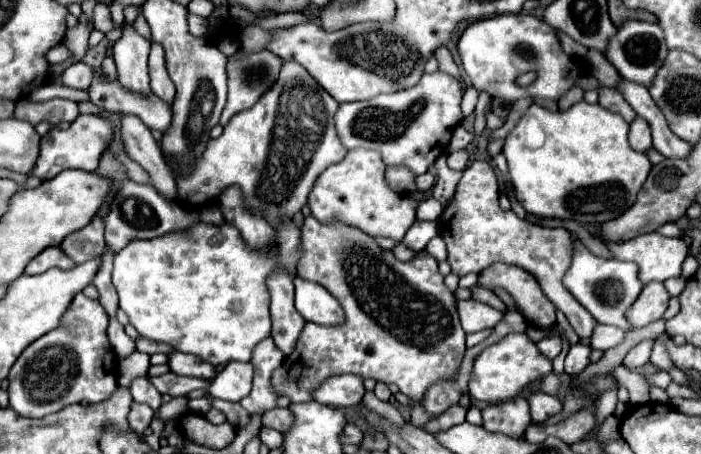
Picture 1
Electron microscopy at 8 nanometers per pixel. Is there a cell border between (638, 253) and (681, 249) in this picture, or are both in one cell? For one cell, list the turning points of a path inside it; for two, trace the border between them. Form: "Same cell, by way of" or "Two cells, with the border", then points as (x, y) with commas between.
Same cell, by way of (659, 252)

